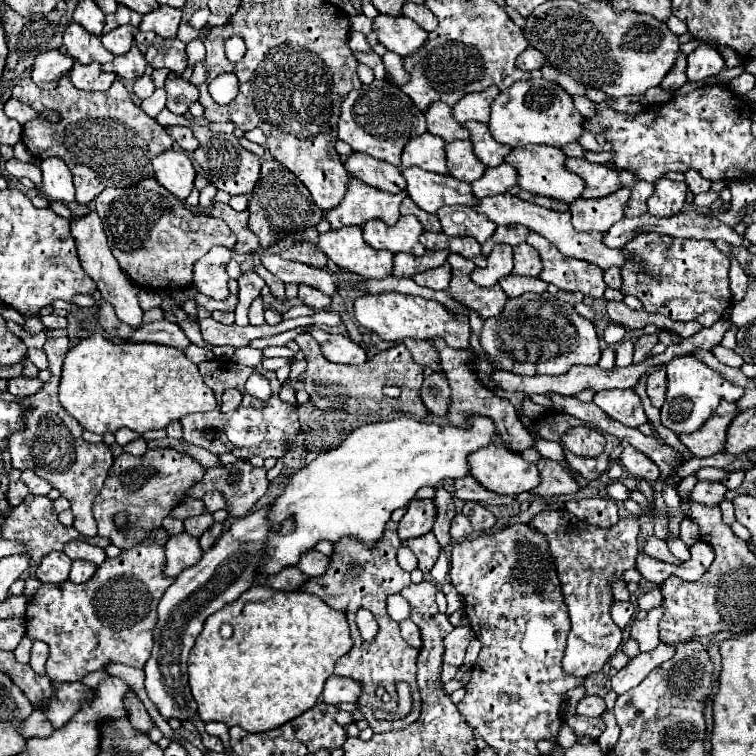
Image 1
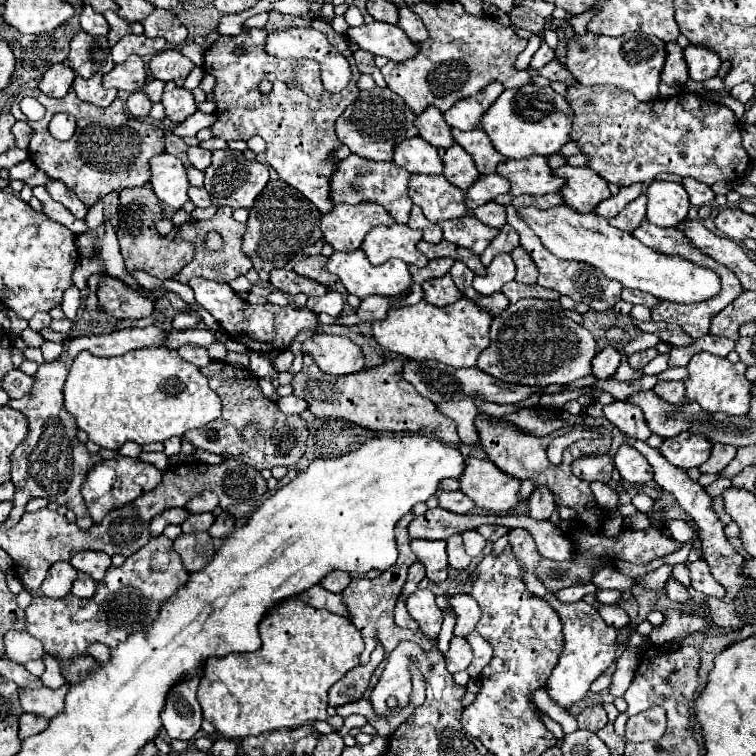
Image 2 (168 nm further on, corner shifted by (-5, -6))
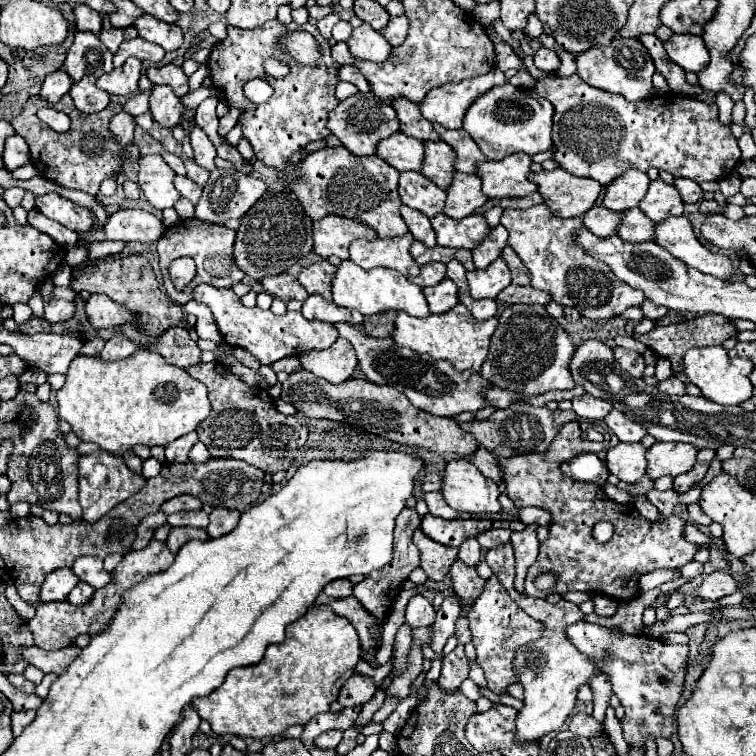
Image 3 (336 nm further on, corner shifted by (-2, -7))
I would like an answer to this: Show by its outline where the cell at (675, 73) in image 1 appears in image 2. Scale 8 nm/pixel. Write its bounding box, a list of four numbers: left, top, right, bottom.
[661,42,689,84]

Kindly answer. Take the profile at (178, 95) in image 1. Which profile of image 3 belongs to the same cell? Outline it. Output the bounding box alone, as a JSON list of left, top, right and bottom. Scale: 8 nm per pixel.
[150,85,184,127]

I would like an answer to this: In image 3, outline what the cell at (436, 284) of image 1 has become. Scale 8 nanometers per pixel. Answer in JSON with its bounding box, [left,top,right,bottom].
[424,279,458,313]

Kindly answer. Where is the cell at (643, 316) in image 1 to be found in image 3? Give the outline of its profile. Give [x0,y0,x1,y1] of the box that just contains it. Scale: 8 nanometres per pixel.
[634,313,738,371]

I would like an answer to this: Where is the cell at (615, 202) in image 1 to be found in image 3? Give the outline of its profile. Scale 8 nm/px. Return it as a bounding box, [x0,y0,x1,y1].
[602,169,650,211]

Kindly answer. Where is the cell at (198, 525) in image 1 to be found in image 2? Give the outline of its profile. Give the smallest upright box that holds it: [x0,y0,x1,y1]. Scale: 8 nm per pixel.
[181,512,213,532]

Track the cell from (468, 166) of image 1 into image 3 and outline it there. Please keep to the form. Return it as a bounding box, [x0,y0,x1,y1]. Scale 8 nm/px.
[422,141,456,189]

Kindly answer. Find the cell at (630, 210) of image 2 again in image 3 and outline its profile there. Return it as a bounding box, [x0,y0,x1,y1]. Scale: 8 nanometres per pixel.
[584,205,624,237]

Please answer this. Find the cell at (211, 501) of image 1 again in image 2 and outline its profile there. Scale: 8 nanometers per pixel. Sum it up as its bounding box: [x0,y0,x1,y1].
[185,492,219,514]

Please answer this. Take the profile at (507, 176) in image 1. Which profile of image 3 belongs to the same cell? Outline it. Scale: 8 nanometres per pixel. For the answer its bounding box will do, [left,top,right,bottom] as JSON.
[444,173,488,219]

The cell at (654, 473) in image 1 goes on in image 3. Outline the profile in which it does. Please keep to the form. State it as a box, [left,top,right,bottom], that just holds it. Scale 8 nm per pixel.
[606,443,646,483]

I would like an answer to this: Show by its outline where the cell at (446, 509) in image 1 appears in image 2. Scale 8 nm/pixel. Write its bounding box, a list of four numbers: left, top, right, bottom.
[447,534,471,572]

